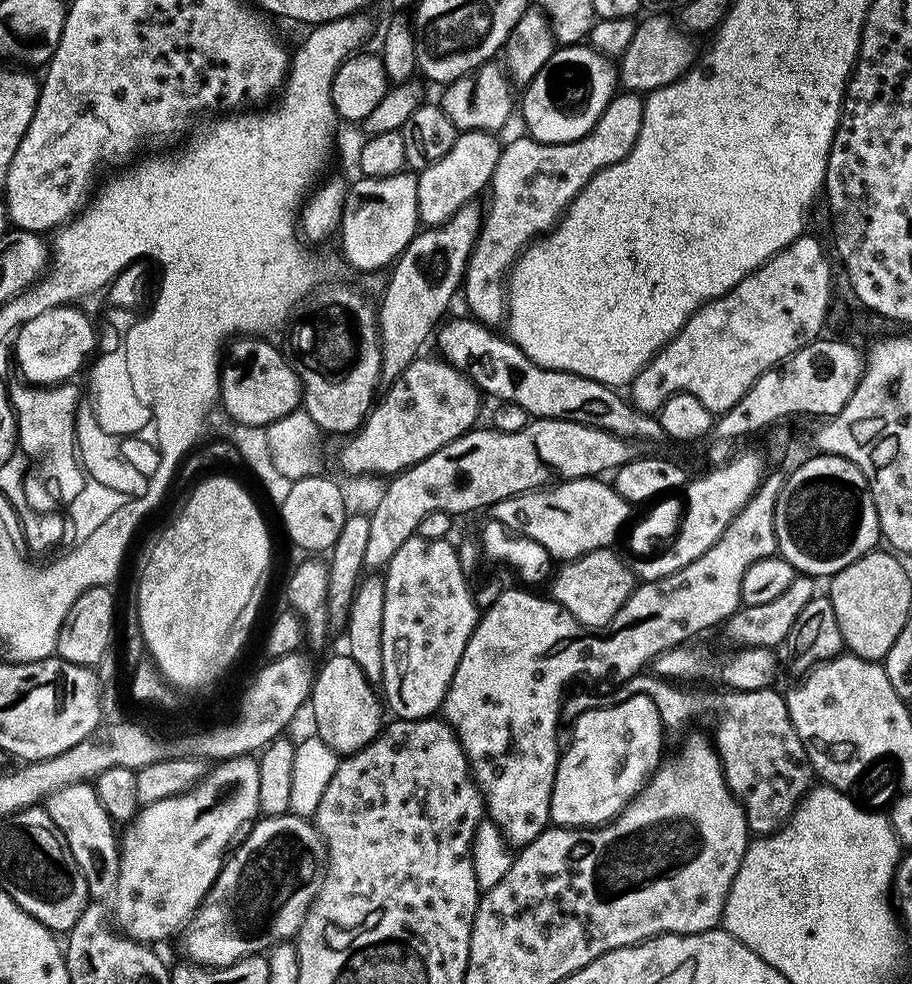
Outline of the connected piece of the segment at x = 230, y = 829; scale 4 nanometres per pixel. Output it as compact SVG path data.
M251 755L236 756L232 759L219 761L195 788L177 796L166 797L164 800L156 801L153 804L143 805L131 821L130 827L132 827L132 829L130 829L125 836L123 833L122 836L122 847L120 848L120 874L116 878L115 890L115 895L117 897L120 896L120 901L117 902L116 908L114 904L114 920L118 925L119 931L123 933L123 935L129 936L131 940L156 942L152 940L164 940L167 936L174 935L180 927L183 926L184 928L185 925L195 917L197 909L200 908L206 897L211 893L208 891L215 885L217 886L220 879L220 872L224 869L226 857L229 855L230 849L234 844L232 839L234 839L236 835L239 837L241 833L257 819L259 812L259 763L257 763Z

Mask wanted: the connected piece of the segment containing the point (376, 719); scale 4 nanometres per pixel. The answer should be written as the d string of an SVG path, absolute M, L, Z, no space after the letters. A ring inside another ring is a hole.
M332 656L324 665L319 665L312 681L310 707L312 706L312 716L316 719L315 731L336 753L358 752L380 735L382 700L377 689L375 692L372 688L375 688L373 681L369 680L352 656Z

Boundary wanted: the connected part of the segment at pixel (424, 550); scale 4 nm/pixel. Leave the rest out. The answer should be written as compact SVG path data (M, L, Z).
M414 535L409 538L390 558L390 562L383 569L384 593L386 594L386 606L382 610L382 696L386 701L386 708L393 713L391 714L397 720L427 720L433 714L441 711L444 699L448 693L448 687L452 684L454 674L458 670L458 662L464 657L464 651L472 634L476 630L478 623L478 605L474 599L473 589L468 589L468 580L466 569L460 565L460 553L457 545L448 544L447 539L427 540L426 538Z

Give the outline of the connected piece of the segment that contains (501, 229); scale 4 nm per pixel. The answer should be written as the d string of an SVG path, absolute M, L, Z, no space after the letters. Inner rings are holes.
M620 92L612 97L606 110L602 114L602 118L599 119L598 123L584 135L580 140L575 140L570 143L540 143L537 140L533 140L530 136L522 134L520 138L514 139L509 145L506 144L501 149L501 154L498 158L498 166L495 167L495 172L492 175L492 182L488 195L490 194L490 202L486 204L485 212L482 216L480 225L480 236L476 239L476 244L472 248L472 256L468 260L468 269L464 272L464 279L462 281L462 300L468 303L468 308L473 317L477 321L487 326L495 326L494 324L503 325L506 320L506 273L511 269L512 265L520 259L521 253L528 247L529 244L533 243L537 238L549 233L559 223L560 217L567 211L568 205L572 203L574 197L581 192L582 189L603 169L609 168L610 165L614 165L619 161L625 159L628 156L630 150L633 149L634 142L637 141L638 134L641 133L642 122L644 121L644 110L646 107L645 99L639 94L634 92Z

